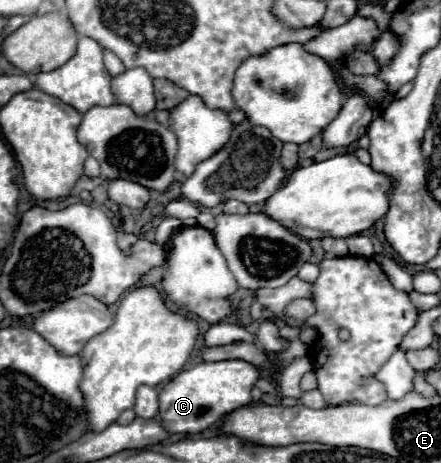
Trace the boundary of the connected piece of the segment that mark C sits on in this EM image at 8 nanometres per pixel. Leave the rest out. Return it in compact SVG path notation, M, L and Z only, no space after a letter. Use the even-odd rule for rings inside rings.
M245 360L201 362L189 370L179 372L167 382L159 394L161 424L171 434L199 434L217 424L225 414L251 402L251 388L261 378L261 372ZM183 430L183 432L175 432Z

